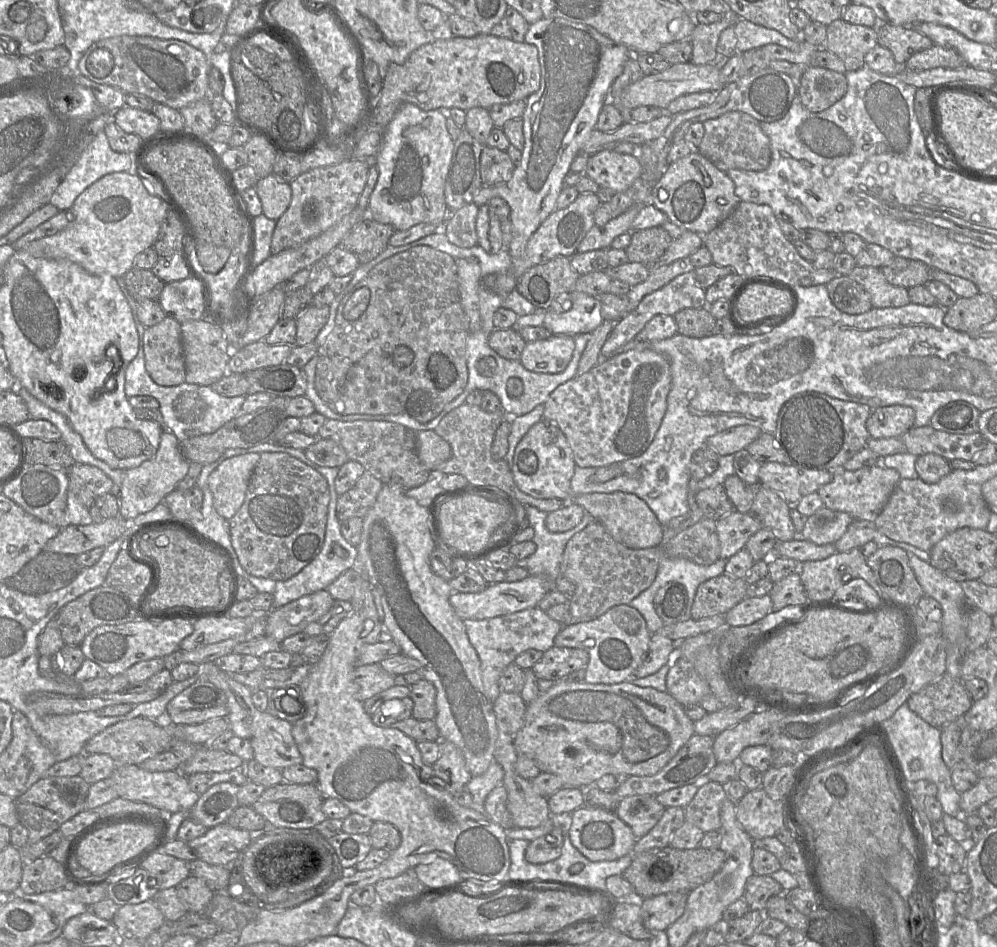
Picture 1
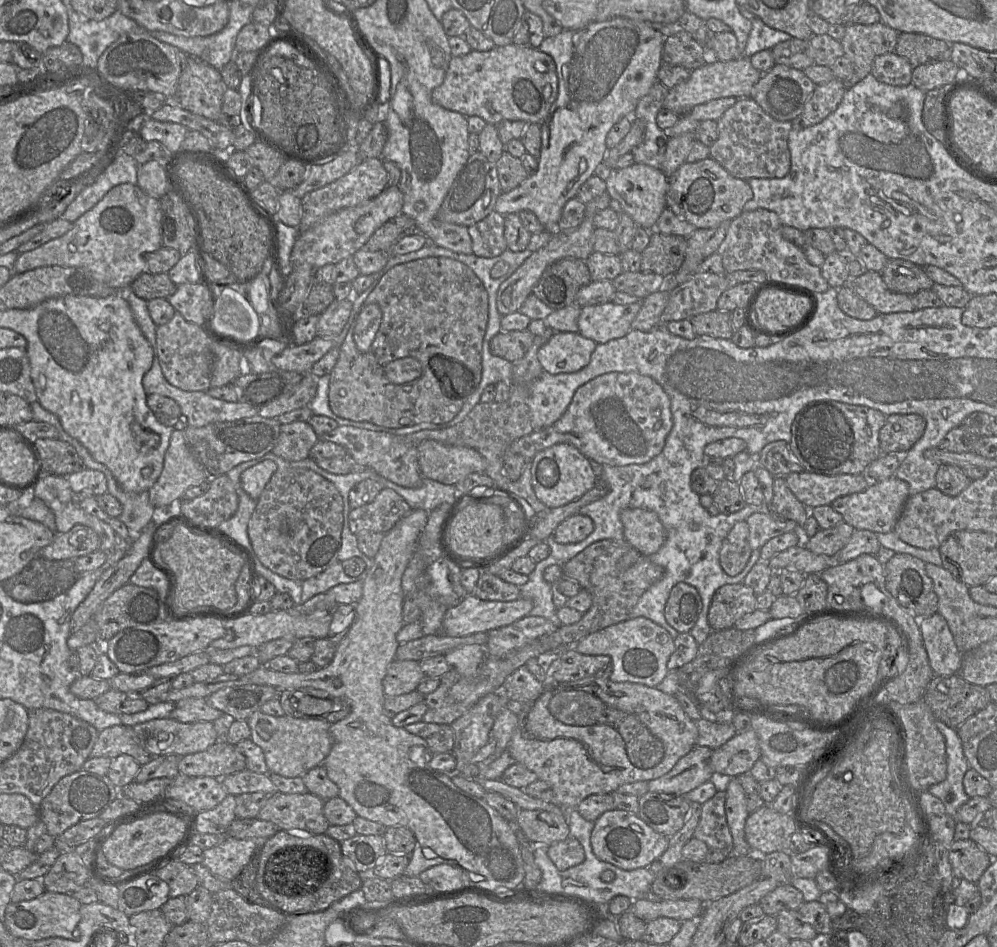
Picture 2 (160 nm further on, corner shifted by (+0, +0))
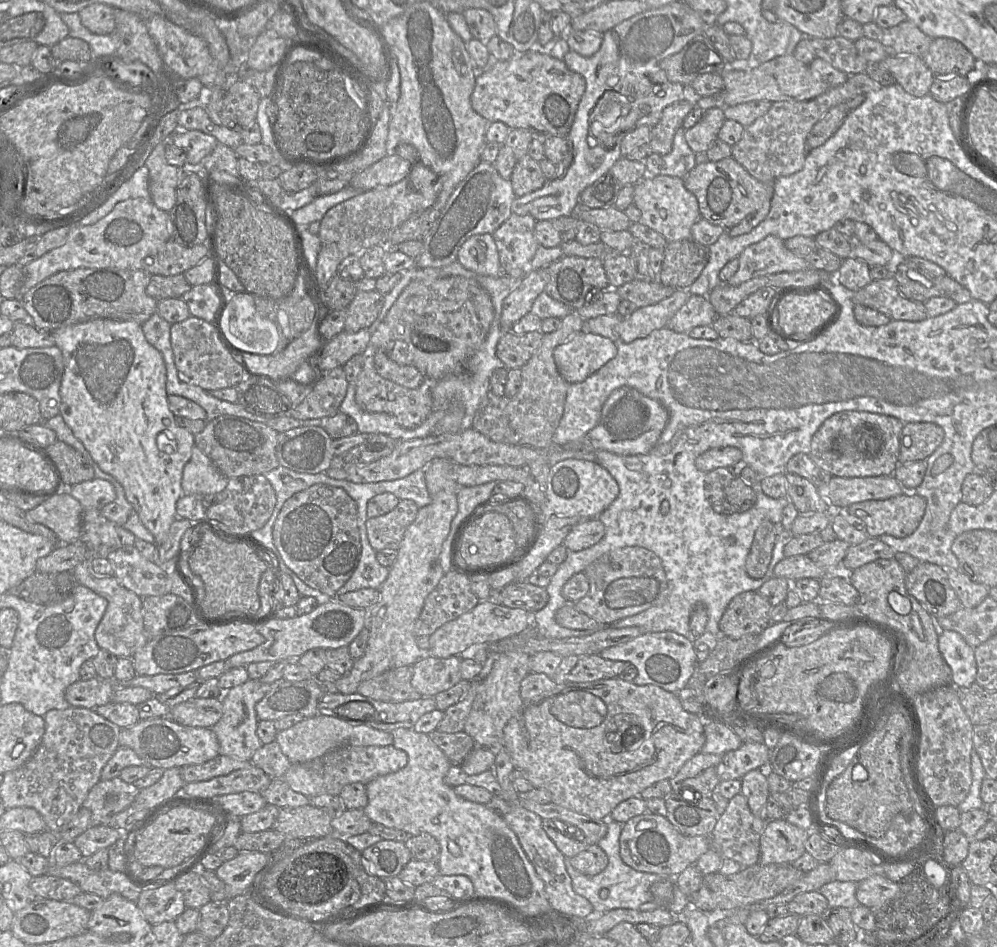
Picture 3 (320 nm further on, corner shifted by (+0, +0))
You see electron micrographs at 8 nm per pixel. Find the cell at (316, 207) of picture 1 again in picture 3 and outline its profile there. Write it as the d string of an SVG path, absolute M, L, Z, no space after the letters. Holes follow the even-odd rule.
M394 153L369 166L353 177L349 186L364 191L395 184L404 179L411 171L413 164Z

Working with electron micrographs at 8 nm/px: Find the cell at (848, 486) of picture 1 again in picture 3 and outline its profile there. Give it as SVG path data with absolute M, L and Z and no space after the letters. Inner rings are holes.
M913 491L884 500L854 503L844 511L858 518L870 537L890 535L903 538L919 526L926 508L926 501Z

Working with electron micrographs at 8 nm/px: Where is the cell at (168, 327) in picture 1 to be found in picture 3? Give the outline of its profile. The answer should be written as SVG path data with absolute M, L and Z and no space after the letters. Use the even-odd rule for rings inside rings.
M191 315L182 322L171 324L170 339L178 376L183 382L199 386L206 391L211 391L235 387L246 377L251 376L245 366L241 363L241 361L245 361L245 359L238 357L226 347L212 320L206 322Z

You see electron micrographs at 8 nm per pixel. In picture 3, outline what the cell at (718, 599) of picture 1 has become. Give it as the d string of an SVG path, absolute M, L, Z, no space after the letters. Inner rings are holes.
M759 592L739 593L729 602L720 619L719 628L732 639L747 634L760 634L772 624L769 615L771 606Z

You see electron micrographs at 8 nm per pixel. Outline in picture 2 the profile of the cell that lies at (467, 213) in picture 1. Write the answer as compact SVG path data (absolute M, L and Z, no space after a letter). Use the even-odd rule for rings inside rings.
M493 211L467 229L472 241L472 251L476 256L493 258L507 250L503 214Z

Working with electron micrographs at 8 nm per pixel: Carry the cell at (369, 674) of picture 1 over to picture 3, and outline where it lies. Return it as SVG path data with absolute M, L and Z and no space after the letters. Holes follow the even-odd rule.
M424 655L413 665L412 686L424 697L434 697L462 679L461 657L437 658Z

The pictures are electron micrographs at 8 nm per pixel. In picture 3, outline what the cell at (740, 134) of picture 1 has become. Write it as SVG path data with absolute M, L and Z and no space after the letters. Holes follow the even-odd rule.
M865 73L849 75L847 81L831 87L809 101L773 102L766 114L745 127L739 142L732 146L732 158L750 175L764 184L800 171L805 163L805 142L812 127L834 106L846 103L859 94L877 91L882 85Z

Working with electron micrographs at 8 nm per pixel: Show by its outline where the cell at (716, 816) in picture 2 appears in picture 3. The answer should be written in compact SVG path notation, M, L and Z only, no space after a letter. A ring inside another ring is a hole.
M739 793L729 800L727 808L719 816L709 836L710 846L722 858L732 859L742 868L755 865L759 862L760 837L766 823L766 818L751 812L746 797Z

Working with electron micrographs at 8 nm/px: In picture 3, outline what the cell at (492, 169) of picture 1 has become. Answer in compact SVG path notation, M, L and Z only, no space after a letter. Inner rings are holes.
M527 155L517 160L509 181L518 197L542 188L547 180L538 161Z

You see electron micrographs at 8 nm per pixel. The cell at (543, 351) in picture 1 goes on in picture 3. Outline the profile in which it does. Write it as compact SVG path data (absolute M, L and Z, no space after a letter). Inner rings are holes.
M574 334L553 353L557 368L568 383L582 382L598 371L618 352L617 343L598 334Z

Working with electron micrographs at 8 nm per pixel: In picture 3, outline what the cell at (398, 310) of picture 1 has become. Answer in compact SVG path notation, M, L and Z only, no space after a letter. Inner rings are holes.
M448 276L412 281L382 320L364 328L371 330L371 339L354 384L356 403L366 411L392 415L402 427L417 427L433 411L432 388L450 373L465 372L493 317L491 297L474 279Z

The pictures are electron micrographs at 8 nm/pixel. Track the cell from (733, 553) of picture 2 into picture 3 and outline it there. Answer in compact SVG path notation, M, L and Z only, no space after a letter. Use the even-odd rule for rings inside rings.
M764 519L755 531L746 559L745 569L752 578L761 578L767 572L772 559L776 539L786 531L781 522Z

